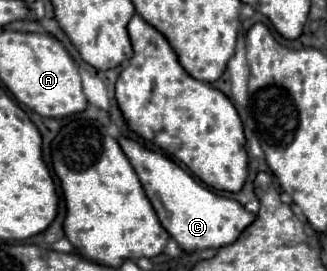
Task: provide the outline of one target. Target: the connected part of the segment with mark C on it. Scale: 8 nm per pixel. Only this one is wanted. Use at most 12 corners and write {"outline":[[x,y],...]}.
{"outline":[[119,139],[183,251],[229,245],[255,219],[169,157]]}

